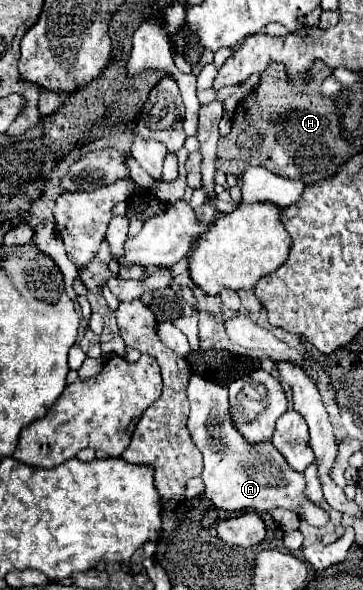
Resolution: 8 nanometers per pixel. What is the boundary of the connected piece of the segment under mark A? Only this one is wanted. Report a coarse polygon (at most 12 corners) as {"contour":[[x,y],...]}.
{"contour":[[191,375],[189,433],[217,509],[289,509],[315,527],[305,475],[233,427],[227,387]]}

